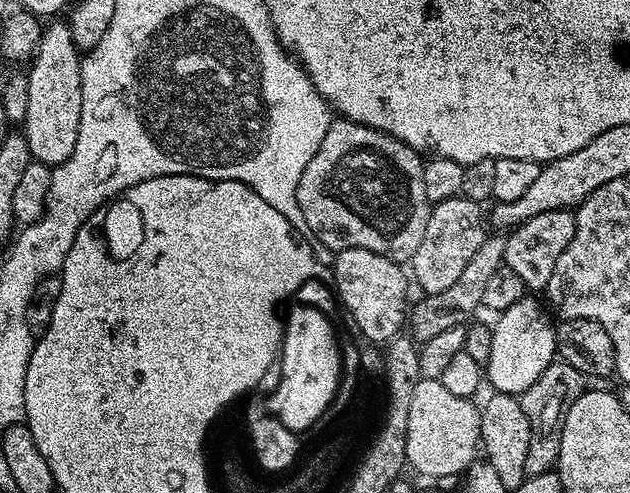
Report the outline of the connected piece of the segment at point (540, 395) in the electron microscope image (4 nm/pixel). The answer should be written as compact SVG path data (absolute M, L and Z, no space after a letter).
M554 361L547 365L530 388L519 395L523 411L530 426L530 444L527 450L526 476L547 474L557 465L559 445L563 441L565 415L575 401L587 390L587 377L571 365Z

